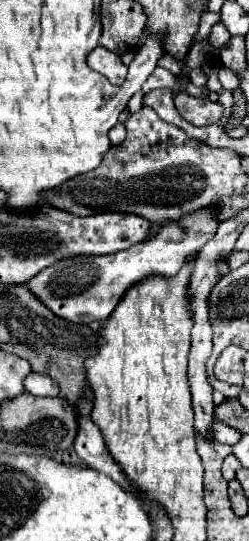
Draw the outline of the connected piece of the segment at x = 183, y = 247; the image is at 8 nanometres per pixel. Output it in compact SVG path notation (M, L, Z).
M197 210L195 214L187 214L179 222L169 222L159 228L157 236L135 244L127 250L121 250L111 256L77 256L55 262L53 266L41 270L35 278L29 280L29 290L47 306L55 316L65 318L77 324L89 324L93 320L107 320L121 300L123 292L151 274L175 276L185 258L193 256L201 250L201 246L215 236L219 222L211 210Z

